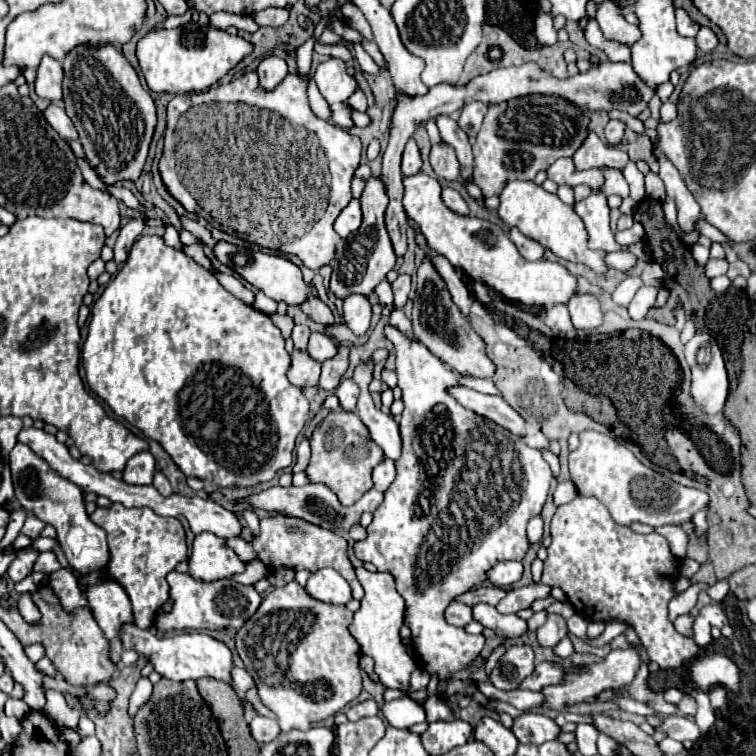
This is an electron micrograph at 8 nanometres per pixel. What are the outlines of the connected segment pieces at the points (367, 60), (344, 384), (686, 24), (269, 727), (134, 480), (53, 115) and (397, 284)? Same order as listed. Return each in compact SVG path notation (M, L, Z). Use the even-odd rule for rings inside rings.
M352 43L351 46L355 49L356 59L360 65L361 71L375 75L379 71L379 65L367 55L367 52L358 43Z
M343 379L343 381L339 383L339 387L335 389L335 395L339 397L341 407L343 407L345 411L355 411L357 397L359 397L359 387L357 387L351 379Z
M677 11L675 15L677 15L677 31L683 37L695 37L699 31L699 25L695 21L691 21L691 17L685 11Z
M255 715L255 717L249 721L249 729L251 729L253 739L255 739L259 745L273 741L273 739L281 733L281 729L279 729L279 725L277 725L275 719L261 717L261 715Z
M137 453L135 457L129 459L125 471L123 471L123 481L129 485L151 485L155 473L155 459L151 453Z
M49 105L43 115L45 115L45 119L49 121L49 125L51 125L63 139L67 139L67 141L79 139L77 129L73 127L73 121L69 119L69 115L65 115L65 109L61 109L61 107L57 107L57 105Z
M401 273L393 283L393 295L395 295L395 309L401 309L407 303L407 295L409 295L409 287L411 287L411 277Z

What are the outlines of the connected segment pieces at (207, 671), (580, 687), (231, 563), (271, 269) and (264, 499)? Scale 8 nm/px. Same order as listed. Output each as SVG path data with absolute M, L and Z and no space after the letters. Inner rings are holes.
M137 625L123 627L123 645L125 649L135 649L155 665L155 671L173 681L187 681L197 677L215 677L219 681L231 681L233 655L231 649L209 637L207 633L181 633L175 637L157 637L151 629L139 629Z
M641 645L639 649L613 649L607 659L603 659L601 663L593 663L593 665L585 665L583 673L573 673L573 675L567 675L565 681L561 685L551 685L551 687L545 687L541 693L545 695L545 709L563 709L563 707L569 707L569 705L575 705L575 703L581 703L589 697L595 697L599 695L603 689L611 689L611 687L625 687L629 685L641 663L651 663L651 659L647 657L647 651L645 647Z
M201 533L195 537L189 557L189 575L201 581L217 581L243 571L245 563L227 547L225 539L215 537L213 533Z
M217 241L213 245L213 253L219 259L219 263L223 263L229 269L233 269L235 273L239 273L247 283L251 283L253 287L257 287L259 291L263 291L267 297L271 297L275 301L285 301L287 305L301 305L307 299L307 287L303 283L299 267L293 265L285 257L269 255L269 253L261 253L261 251L251 251L251 249L237 247L237 245L231 245L225 241Z
M307 483L303 487L269 487L265 491L259 491L259 493L253 493L245 499L239 499L237 503L245 501L251 509L261 509L261 511L267 511L267 513L279 513L279 515L285 515L285 517L299 517L307 523L313 523L313 525L319 525L323 529L349 529L353 523L359 521L359 515L361 515L361 509L357 509L355 505L353 507L343 507L337 499L337 495L325 487L323 483Z

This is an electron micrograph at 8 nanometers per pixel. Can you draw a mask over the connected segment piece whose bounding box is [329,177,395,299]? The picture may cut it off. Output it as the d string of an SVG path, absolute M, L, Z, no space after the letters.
M377 177L367 179L365 191L361 195L363 223L357 229L357 233L353 235L355 239L347 239L347 247L345 247L341 259L333 261L333 275L331 275L329 291L335 297L345 299L345 295L353 295L353 293L359 293L359 295L369 297L369 293L395 267L395 253L393 253L393 247L391 247L389 233L385 229L385 207L387 207L387 203L389 203L389 199L385 195L383 181L377 179Z

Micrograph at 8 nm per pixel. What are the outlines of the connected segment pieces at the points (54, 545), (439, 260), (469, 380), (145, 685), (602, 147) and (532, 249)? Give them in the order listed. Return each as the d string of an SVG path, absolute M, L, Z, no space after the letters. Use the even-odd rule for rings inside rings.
M37 537L37 539L33 541L33 545L31 545L31 547L33 547L33 549L37 549L37 551L51 551L51 553L55 553L57 561L61 563L61 567L63 567L63 569L67 569L67 567L69 567L69 563L67 563L67 559L63 557L63 551L61 551L61 547L59 547L57 539Z
M427 249L427 255L433 257L433 265L435 265L437 271L441 273L441 277L445 279L447 289L449 289L449 293L451 293L455 305L461 309L461 313L463 313L465 317L469 317L469 311L471 311L471 305L473 305L473 299L471 299L471 291L469 291L467 283L463 281L463 277L457 275L455 269L451 267L451 263L449 263L445 257L441 257L439 253Z
M459 375L459 381L461 381L465 387L475 389L475 391L481 391L481 393L493 393L493 395L499 393L489 379L473 379L473 377L469 377L469 375L465 375L465 377Z
M141 677L141 679L137 681L137 687L135 687L131 699L129 699L129 713L131 713L131 715L135 715L135 713L149 701L151 691L153 691L153 683L151 683L147 677Z
M589 131L585 143L579 147L579 151L573 155L573 165L577 171L593 169L593 167L615 167L621 169L629 161L629 155L621 149L611 149L607 147L593 131Z
M511 227L511 231L509 231L509 237L511 237L511 241L517 245L519 253L521 253L525 259L529 259L529 261L543 259L545 247L543 247L541 243L537 243L537 241L533 241L533 239L525 237L525 235L523 235L523 233L521 233L517 227Z

